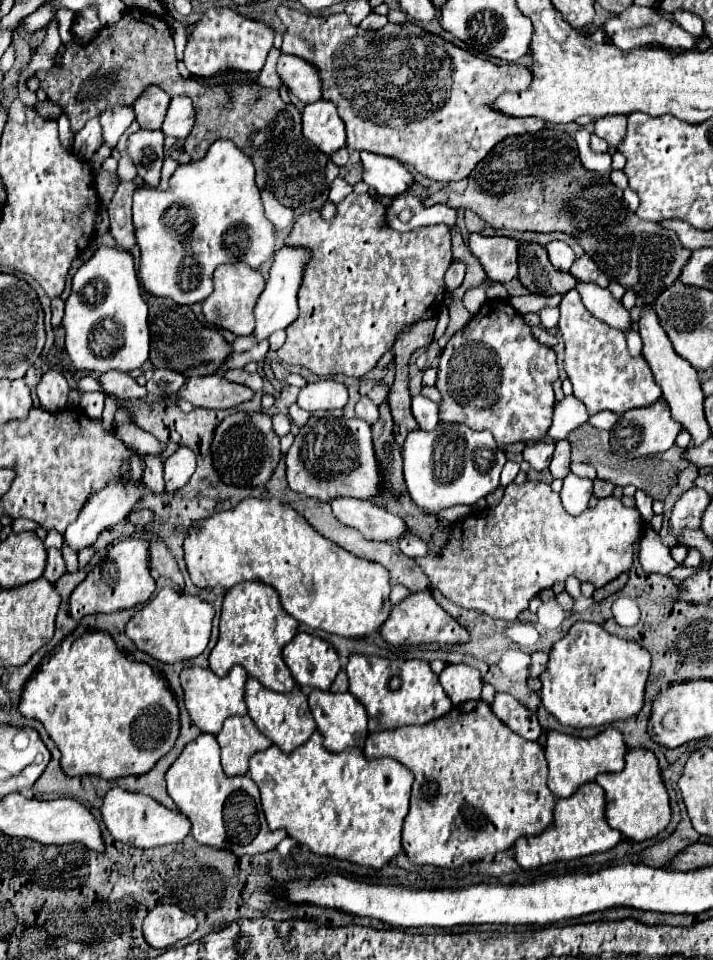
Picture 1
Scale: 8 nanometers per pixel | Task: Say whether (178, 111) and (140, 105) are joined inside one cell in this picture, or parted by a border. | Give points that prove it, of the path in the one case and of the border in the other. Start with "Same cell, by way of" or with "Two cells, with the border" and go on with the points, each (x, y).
Two cells, with the border (162, 129), (162, 125), (167, 110), (169, 109), (169, 104), (172, 97)

